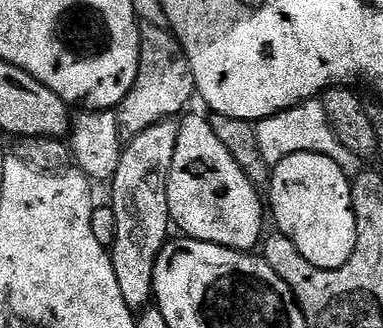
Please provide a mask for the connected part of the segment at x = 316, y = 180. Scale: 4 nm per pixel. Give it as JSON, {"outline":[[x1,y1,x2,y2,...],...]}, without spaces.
{"outline":[[303,152,302,154,290,154,290,158,282,158,282,162,278,162,270,172,270,187,267,189,267,199,270,201,270,216,276,219,275,227,286,238,290,238,294,242,294,246,298,246,298,250,302,254,302,258,306,258,306,262,310,262,319,268,341,268,347,260,354,254,356,249,356,209,352,207,352,180,338,166,338,162,334,162,330,158,326,158,322,154,314,154,313,152]]}

